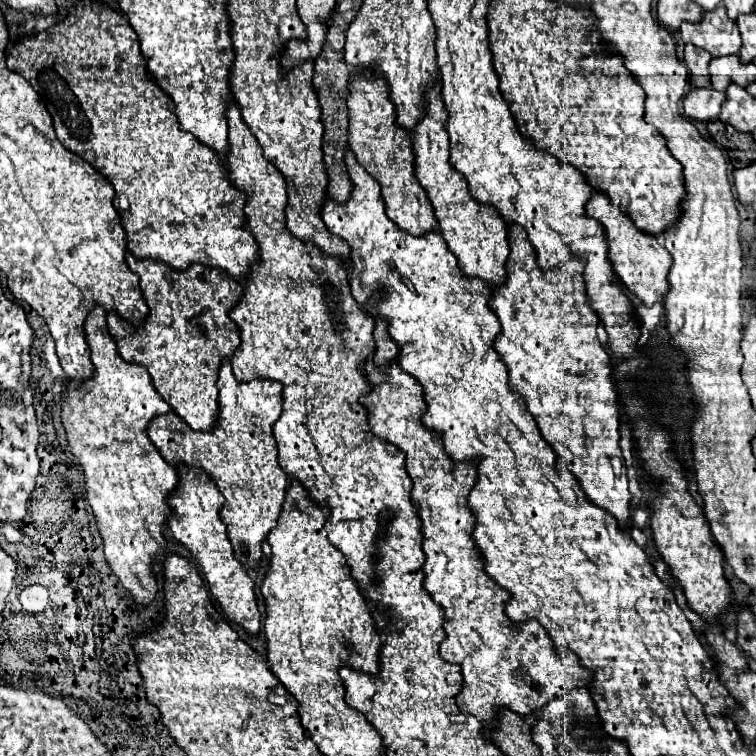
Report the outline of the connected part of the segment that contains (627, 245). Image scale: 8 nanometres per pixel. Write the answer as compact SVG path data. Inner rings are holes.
M594 193L588 201L588 215L602 221L606 227L606 239L608 239L608 257L614 265L614 271L618 273L620 281L642 299L644 307L652 307L656 301L664 301L668 295L668 273L672 267L672 255L666 251L666 247L652 235L642 233L628 215L624 215L616 205L604 197L604 193Z

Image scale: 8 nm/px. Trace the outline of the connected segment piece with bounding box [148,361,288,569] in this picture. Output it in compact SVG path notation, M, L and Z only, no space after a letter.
M224 361L218 373L218 389L220 421L216 429L208 433L192 431L176 413L166 413L150 421L148 435L172 467L198 467L216 483L226 499L220 519L228 525L234 557L246 569L256 569L264 557L262 543L272 527L276 527L288 487L288 479L278 465L278 445L272 435L272 425L282 413L282 385L268 379L240 383L232 375L230 361Z

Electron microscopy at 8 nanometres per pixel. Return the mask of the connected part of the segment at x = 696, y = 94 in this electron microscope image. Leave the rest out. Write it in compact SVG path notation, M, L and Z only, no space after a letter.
M712 87L692 89L682 101L684 115L688 119L696 119L696 121L716 119L720 115L720 107L722 107L724 99L726 99L726 95Z

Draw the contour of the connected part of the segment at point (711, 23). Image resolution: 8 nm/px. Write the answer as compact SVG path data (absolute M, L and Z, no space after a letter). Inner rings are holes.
M724 5L706 11L700 23L684 23L680 27L684 43L706 49L712 57L736 55L740 51L740 33L736 21L728 19Z

